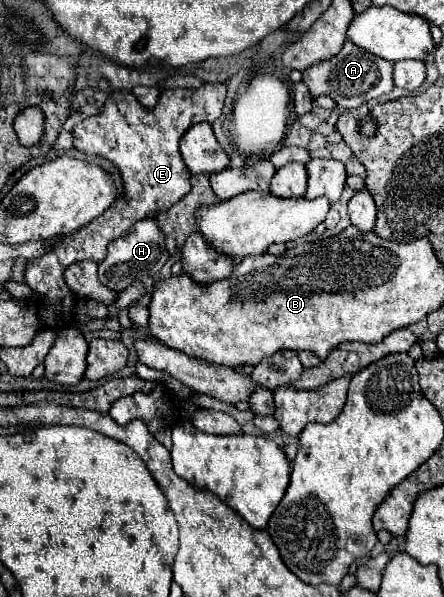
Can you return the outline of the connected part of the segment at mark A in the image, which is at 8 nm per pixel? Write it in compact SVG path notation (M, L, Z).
M350 40L344 42L344 48L328 62L320 62L304 72L304 82L310 88L310 94L316 98L318 94L330 94L330 92L368 92L368 100L384 96L392 92L394 78L392 78L392 62L382 60L380 56L368 54L366 50L360 50Z

